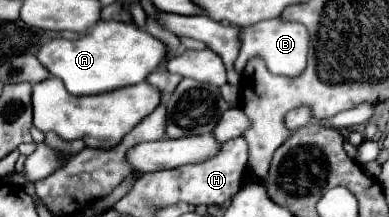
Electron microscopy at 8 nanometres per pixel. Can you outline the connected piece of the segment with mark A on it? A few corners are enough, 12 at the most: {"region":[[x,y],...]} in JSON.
{"region":[[101,20],[37,58],[69,94],[145,82],[169,48],[133,22]]}

